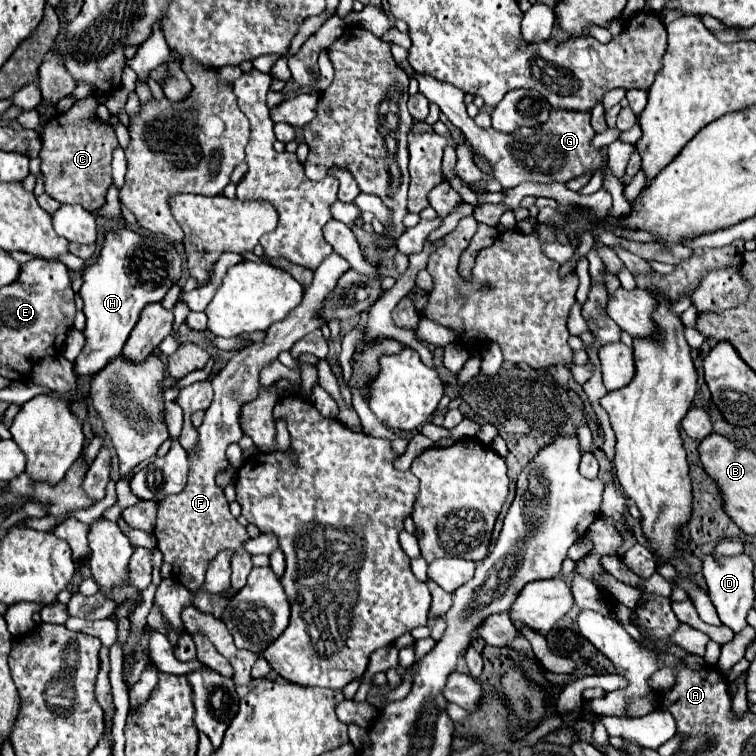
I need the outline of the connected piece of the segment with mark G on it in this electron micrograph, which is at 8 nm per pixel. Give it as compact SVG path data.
M413 72L413 78L419 82L419 92L427 96L431 102L435 102L441 112L447 116L447 120L457 126L463 136L475 146L479 154L483 154L491 166L493 166L493 178L503 184L505 190L515 188L523 182L561 182L567 184L569 180L575 180L583 174L595 174L605 166L605 154L599 148L591 146L591 140L595 136L595 130L591 128L591 112L573 112L573 110L561 110L551 108L549 120L535 126L535 128L517 128L511 134L499 132L495 128L479 128L473 118L467 114L467 106L463 102L463 92L457 90L451 84L439 82L433 76L425 72Z

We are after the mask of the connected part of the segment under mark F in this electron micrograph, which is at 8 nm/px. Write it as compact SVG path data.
M335 250L319 264L315 270L311 286L303 290L303 300L289 316L281 322L275 322L269 330L263 342L255 342L253 346L243 348L241 352L235 352L227 366L217 372L217 376L211 380L215 398L213 404L207 408L203 424L199 426L199 440L197 446L187 450L189 452L189 476L187 484L179 494L165 496L159 500L159 512L157 512L157 526L155 526L155 536L157 536L157 548L163 554L163 560L173 566L173 578L181 582L189 592L195 594L192 603L199 612L211 614L221 620L231 596L222 596L221 593L211 594L204 588L205 572L211 560L221 552L221 550L231 550L233 557L231 561L231 585L227 591L237 594L249 576L249 570L253 568L249 552L243 548L243 544L249 540L249 534L245 526L241 526L233 514L229 512L229 502L223 494L223 488L217 486L215 478L219 472L227 468L227 456L225 450L229 444L239 442L243 436L243 430L239 426L239 414L241 408L255 400L259 394L259 370L277 360L279 352L291 350L291 346L301 340L305 334L321 328L325 320L321 318L321 308L329 292L337 286L341 274L349 270L349 262L339 256Z

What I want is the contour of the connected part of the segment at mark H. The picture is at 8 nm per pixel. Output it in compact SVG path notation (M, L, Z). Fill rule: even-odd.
M119 228L115 232L105 234L101 254L91 266L87 266L83 270L83 286L79 290L79 296L83 298L83 314L87 318L87 328L85 328L87 344L81 350L79 358L75 360L75 374L77 376L95 374L101 368L105 368L115 356L121 354L121 348L127 342L133 326L137 324L141 310L147 304L161 302L165 298L165 294L169 292L169 288L179 282L179 278L183 274L181 264L183 264L181 254L175 250L175 246L171 242L167 242L163 238L141 236L129 228Z

